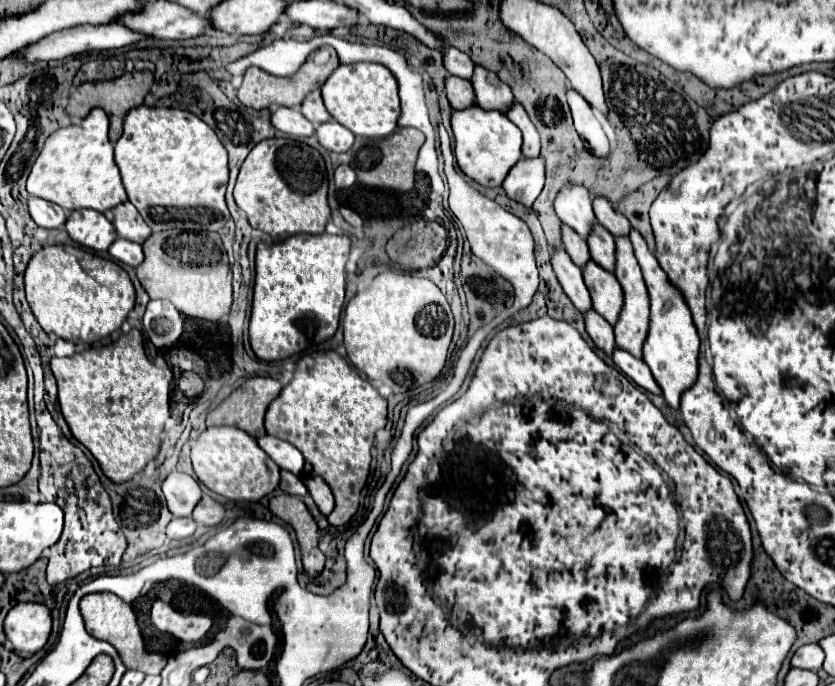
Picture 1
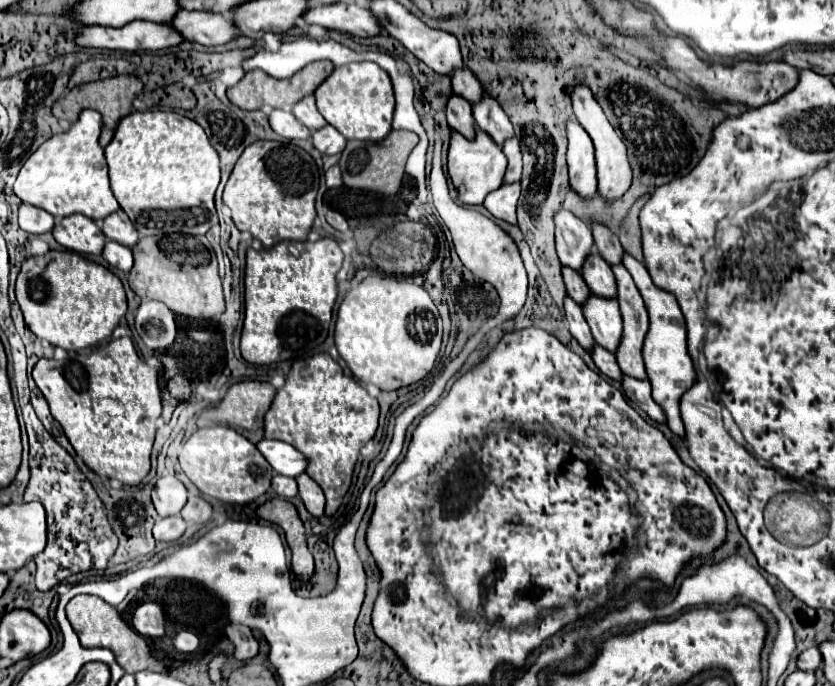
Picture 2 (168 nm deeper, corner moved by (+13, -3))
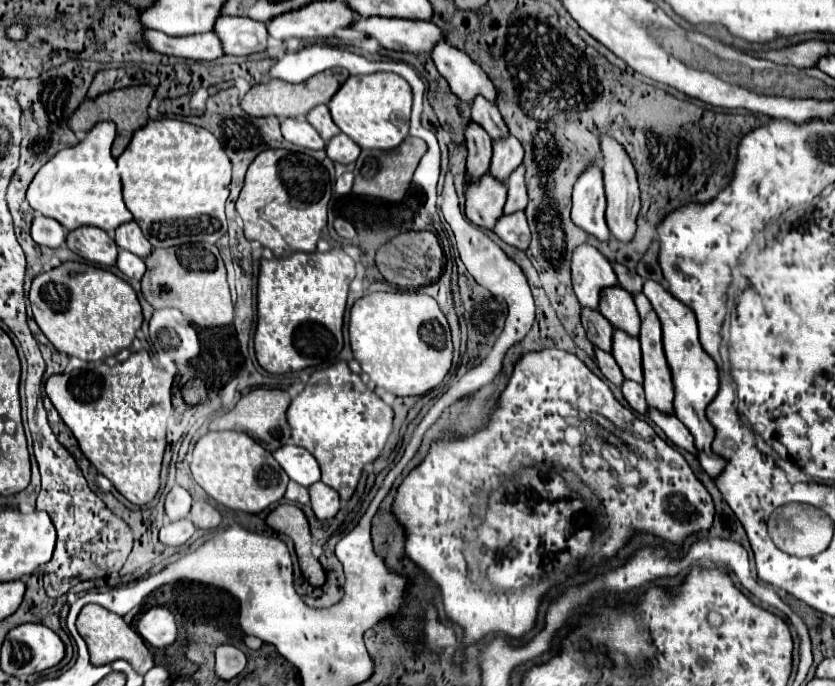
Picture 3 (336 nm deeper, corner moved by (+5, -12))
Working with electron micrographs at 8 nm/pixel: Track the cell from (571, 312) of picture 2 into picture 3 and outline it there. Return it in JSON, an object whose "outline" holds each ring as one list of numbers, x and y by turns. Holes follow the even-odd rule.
{"outline":[[596,348,596,364,598,364,598,368,602,370,602,374,604,374,614,386,618,386,618,388,622,386,622,382,624,382,626,378,624,378,624,374,620,372,620,366,616,364,616,360,614,360,612,354]]}

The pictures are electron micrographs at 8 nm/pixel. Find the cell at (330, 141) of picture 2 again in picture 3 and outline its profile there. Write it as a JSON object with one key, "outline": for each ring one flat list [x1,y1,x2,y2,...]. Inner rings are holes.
{"outline":[[338,134,328,142,326,152,328,152,330,160,340,162,340,164,350,164,350,162,356,162,356,158,360,154,360,146,350,136]]}

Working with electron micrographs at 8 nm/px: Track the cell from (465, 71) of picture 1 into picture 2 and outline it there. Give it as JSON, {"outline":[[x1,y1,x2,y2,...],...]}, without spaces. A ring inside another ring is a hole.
{"outline":[[460,67,460,69,452,71,450,81,452,81,452,91,456,95,462,95,466,101,474,103,474,101,478,101,482,97,484,89,482,89,480,81,466,67]]}

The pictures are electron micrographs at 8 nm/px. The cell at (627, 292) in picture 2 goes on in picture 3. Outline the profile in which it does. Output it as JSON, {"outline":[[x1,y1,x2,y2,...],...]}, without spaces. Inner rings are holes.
{"outline":[[634,294,636,308,642,318,640,344,642,344,642,362,644,362,644,390,650,408,656,408,664,414,674,414,672,410,672,374,668,362,664,360,662,348,662,330,660,320,644,294]]}

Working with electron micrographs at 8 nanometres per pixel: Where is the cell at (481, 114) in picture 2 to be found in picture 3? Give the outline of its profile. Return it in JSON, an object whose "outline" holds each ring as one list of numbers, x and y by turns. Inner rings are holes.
{"outline":[[508,136,504,140,494,140,494,154,492,154,492,164,490,164,490,174,496,176,496,180,506,182,508,176,522,164,522,144,514,138]]}

